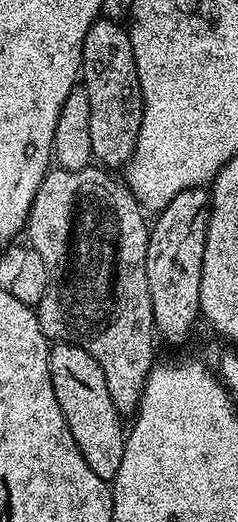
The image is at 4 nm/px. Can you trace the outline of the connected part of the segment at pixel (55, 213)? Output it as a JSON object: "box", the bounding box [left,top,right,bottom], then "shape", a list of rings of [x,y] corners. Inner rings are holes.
{"box":[26,165,154,417],"shape":[[[91,165],[77,171],[49,170],[32,202],[32,212],[28,215],[26,236],[28,235],[29,241],[32,242],[30,244],[31,250],[37,251],[42,257],[42,261],[46,261],[48,266],[48,288],[42,297],[42,301],[37,303],[34,308],[42,333],[50,341],[73,343],[82,349],[86,349],[86,353],[90,353],[90,357],[94,357],[94,361],[98,361],[98,365],[102,365],[102,374],[106,376],[106,389],[110,389],[110,401],[114,401],[114,409],[118,409],[118,413],[122,417],[132,417],[135,416],[139,408],[140,395],[144,392],[148,375],[154,366],[154,358],[152,359],[152,339],[154,340],[152,302],[146,281],[146,249],[148,248],[150,223],[149,220],[144,220],[146,212],[139,201],[136,200],[136,196],[128,190],[121,180],[119,183],[118,180],[111,179],[107,174],[111,175],[100,165]]]}

